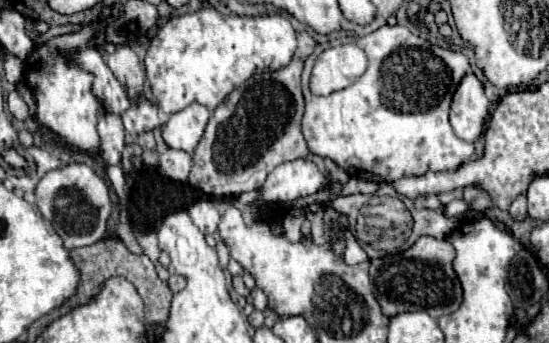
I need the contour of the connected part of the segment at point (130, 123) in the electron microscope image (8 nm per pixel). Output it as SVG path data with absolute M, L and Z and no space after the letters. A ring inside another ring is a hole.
M146 101L146 105L138 105L134 109L128 109L121 119L126 132L133 136L152 131L154 127L160 125L158 107L154 103L150 103L150 101Z

